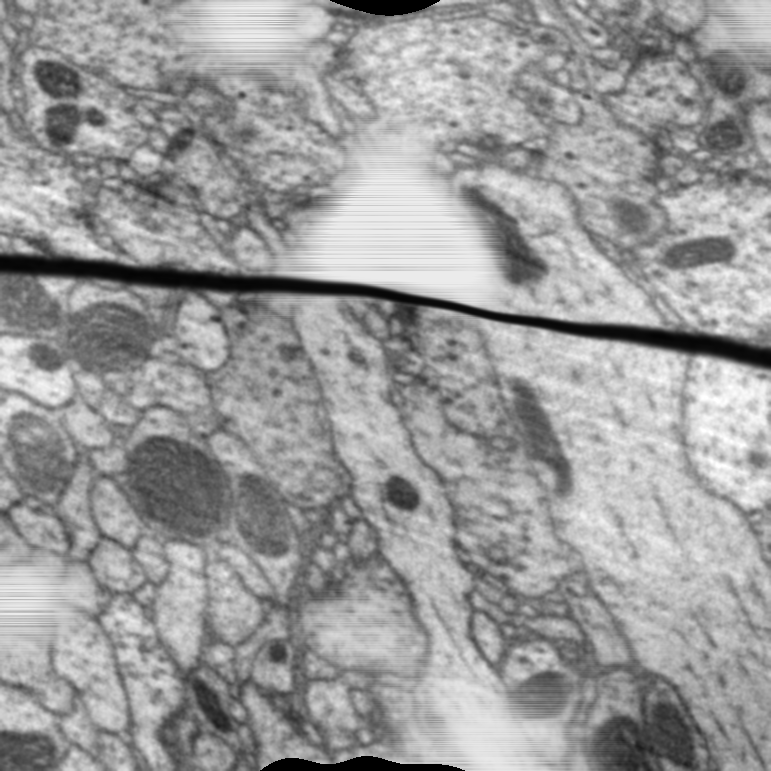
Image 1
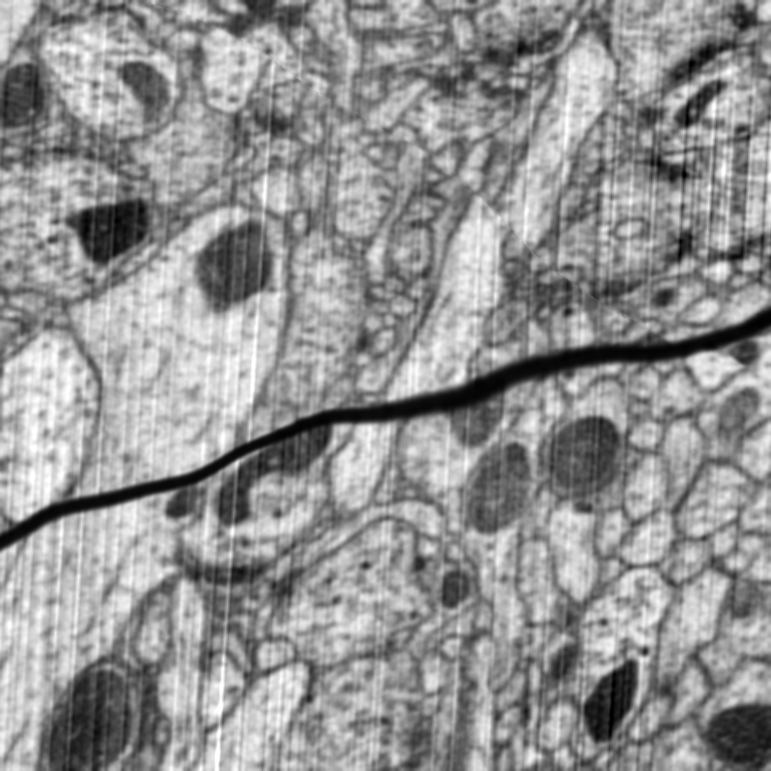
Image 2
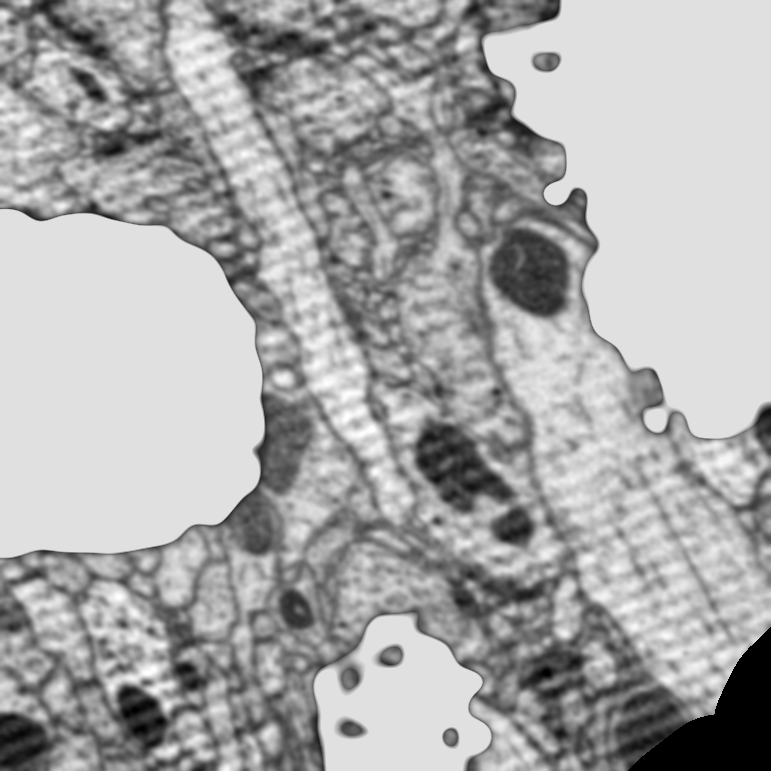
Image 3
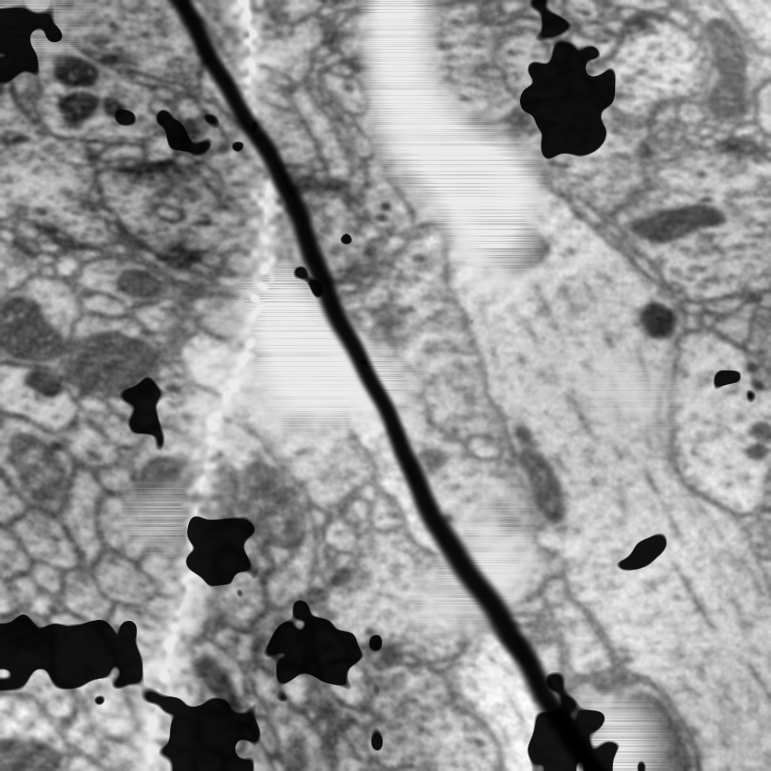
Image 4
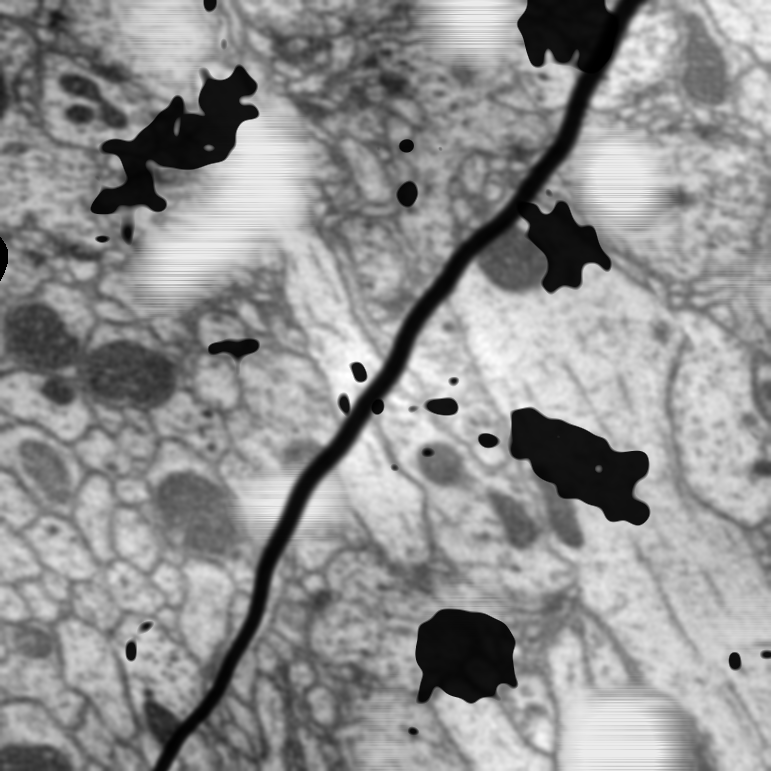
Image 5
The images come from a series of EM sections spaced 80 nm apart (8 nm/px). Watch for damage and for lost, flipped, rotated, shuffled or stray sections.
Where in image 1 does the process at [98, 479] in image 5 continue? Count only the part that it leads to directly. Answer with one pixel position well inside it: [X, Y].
[73, 506]

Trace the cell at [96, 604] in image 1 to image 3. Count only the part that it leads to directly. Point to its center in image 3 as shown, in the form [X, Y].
[64, 571]

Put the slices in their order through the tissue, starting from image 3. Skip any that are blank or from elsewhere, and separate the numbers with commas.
3, 2, 5, 4, 1

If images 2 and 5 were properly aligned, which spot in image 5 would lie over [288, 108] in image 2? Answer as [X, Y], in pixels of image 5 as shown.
[498, 133]

